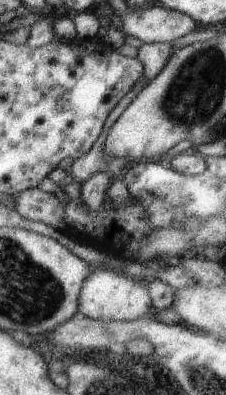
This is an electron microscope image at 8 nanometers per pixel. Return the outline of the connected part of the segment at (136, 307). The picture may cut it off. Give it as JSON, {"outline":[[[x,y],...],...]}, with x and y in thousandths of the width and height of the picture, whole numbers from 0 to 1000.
{"outline":[[[412,678],[407,694],[372,709],[345,744],[345,785],[389,805],[460,815],[588,813],[681,797],[673,754],[633,714],[478,678]]]}

